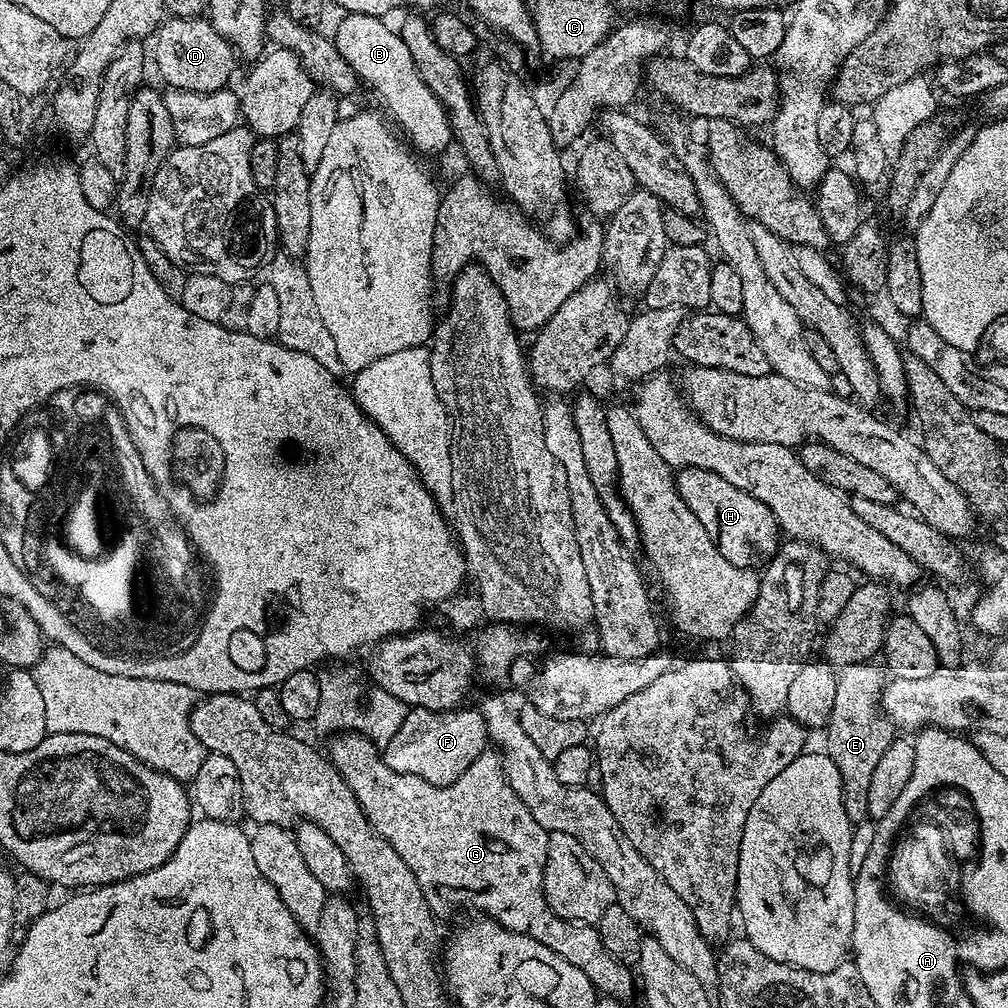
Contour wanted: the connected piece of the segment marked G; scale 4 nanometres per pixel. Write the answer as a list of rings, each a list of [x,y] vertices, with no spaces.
[[[351,730],[336,735],[340,736],[334,737],[332,745],[326,748],[331,764],[340,772],[346,786],[362,806],[377,836],[390,842],[390,846],[398,852],[398,858],[402,858],[414,878],[418,878],[418,886],[422,886],[422,894],[433,916],[443,918],[451,914],[455,904],[469,904],[480,911],[477,913],[487,914],[506,930],[534,938],[534,942],[542,942],[542,946],[566,958],[570,966],[578,966],[578,970],[590,978],[597,993],[622,1001],[629,999],[632,980],[634,984],[633,969],[608,953],[606,946],[602,946],[599,931],[592,926],[573,926],[549,910],[544,897],[548,833],[538,826],[538,822],[534,822],[534,818],[530,818],[530,810],[526,810],[522,798],[518,798],[509,786],[504,777],[504,767],[500,765],[499,752],[485,750],[477,760],[470,762],[470,770],[466,770],[458,782],[439,788],[414,774],[398,774],[390,770],[381,749],[367,736],[359,736]]]

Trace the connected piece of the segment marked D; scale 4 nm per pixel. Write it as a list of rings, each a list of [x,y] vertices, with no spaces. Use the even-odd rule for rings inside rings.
[[[172,16],[171,18],[165,19],[161,23],[160,27],[156,29],[154,33],[154,41],[156,45],[153,46],[152,52],[150,48],[150,56],[156,59],[156,72],[165,80],[165,85],[168,88],[177,88],[178,90],[186,90],[187,92],[216,92],[219,88],[229,87],[230,81],[228,79],[232,76],[232,71],[236,68],[236,62],[238,63],[238,55],[235,49],[232,48],[231,43],[226,38],[220,36],[214,26],[211,24],[208,18],[201,18],[198,16]]]

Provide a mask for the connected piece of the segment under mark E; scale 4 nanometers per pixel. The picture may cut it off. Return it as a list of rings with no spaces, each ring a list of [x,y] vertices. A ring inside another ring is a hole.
[[[876,662],[863,664],[851,664],[839,669],[836,681],[838,682],[838,694],[834,694],[834,710],[830,710],[830,718],[826,725],[828,732],[827,756],[832,759],[834,766],[838,766],[838,774],[842,778],[842,802],[846,806],[846,818],[850,818],[853,826],[869,819],[869,791],[870,781],[874,775],[874,766],[882,759],[886,746],[890,746],[892,740],[897,739],[898,732],[891,720],[880,711],[880,695],[886,683],[885,673],[876,665]]]

